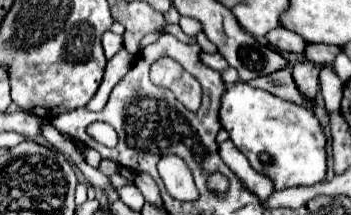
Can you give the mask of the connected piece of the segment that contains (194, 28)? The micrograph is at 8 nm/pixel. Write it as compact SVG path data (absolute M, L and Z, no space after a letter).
M182 16L179 25L183 32L189 36L196 36L202 31L202 25L200 22L190 17Z

